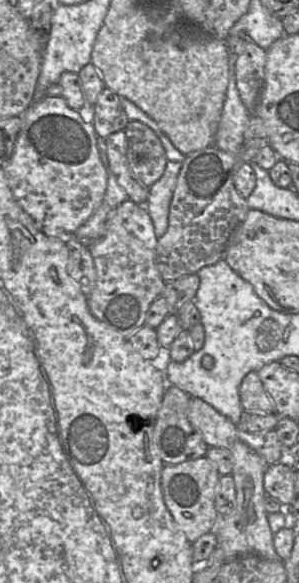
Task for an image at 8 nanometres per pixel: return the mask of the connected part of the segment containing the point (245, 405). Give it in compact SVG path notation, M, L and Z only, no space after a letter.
M250 372L245 376L239 388L239 394L243 410L263 414L276 413L274 403L257 372Z

